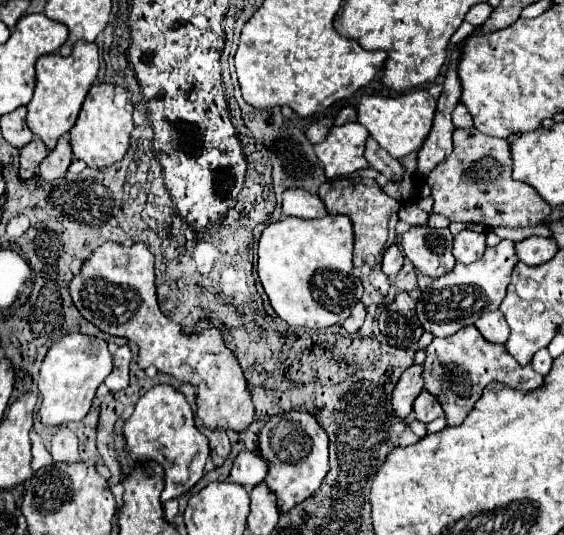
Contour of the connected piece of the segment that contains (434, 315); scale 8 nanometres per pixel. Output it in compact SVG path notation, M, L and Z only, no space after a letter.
M502 240L496 248L486 248L482 258L476 262L456 264L450 272L436 278L426 290L422 290L422 296L416 302L416 318L422 328L438 338L446 338L456 334L460 328L474 324L474 320L482 314L498 310L510 284L510 272L518 262L512 248L512 240Z

